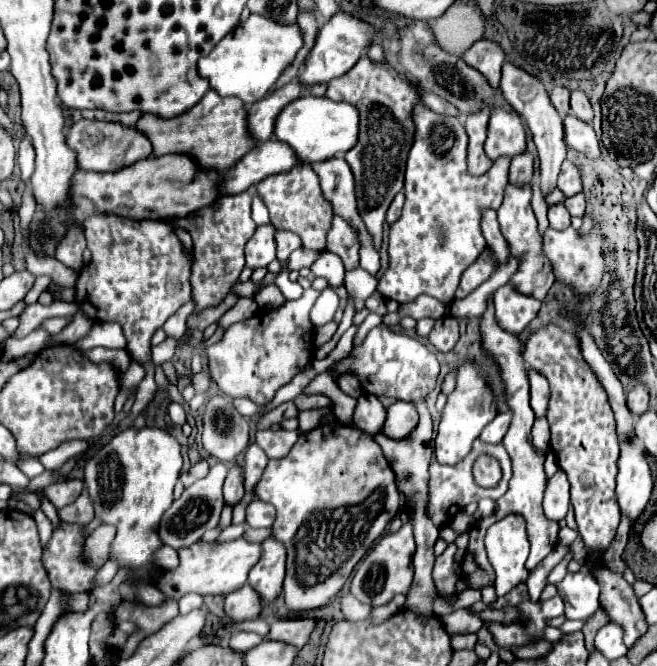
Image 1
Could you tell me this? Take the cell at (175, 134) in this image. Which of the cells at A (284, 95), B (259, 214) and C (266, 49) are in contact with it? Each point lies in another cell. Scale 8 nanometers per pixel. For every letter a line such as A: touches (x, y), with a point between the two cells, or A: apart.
A: touches (248, 127)
B: apart
C: touches (229, 96)

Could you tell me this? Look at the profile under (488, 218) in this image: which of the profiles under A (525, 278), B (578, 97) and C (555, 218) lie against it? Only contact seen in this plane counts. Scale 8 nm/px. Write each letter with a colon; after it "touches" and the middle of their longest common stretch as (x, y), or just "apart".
A: touches (502, 235)
B: apart
C: apart

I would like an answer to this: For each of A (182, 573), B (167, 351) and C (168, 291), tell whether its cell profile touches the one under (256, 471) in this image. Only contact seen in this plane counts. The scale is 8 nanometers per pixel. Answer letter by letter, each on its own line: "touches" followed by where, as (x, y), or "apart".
A: apart
B: apart
C: apart

